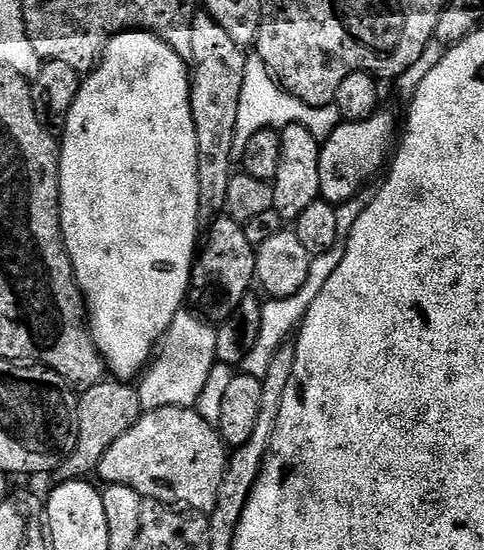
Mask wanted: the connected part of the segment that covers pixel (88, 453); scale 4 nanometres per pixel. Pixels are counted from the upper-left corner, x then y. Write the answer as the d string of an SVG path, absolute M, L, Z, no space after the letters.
M104 380L81 391L78 400L78 443L72 456L68 456L68 460L64 460L64 464L58 467L57 481L77 482L89 479L97 471L104 452L108 452L108 448L112 448L112 444L116 444L116 440L120 440L120 436L124 436L143 413L137 389L125 381Z

